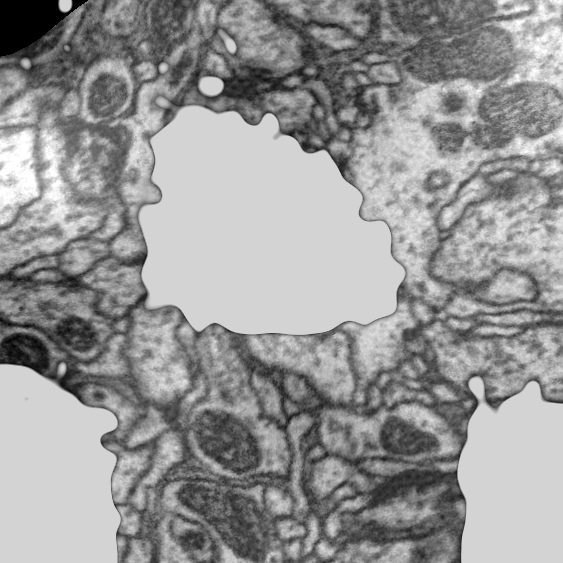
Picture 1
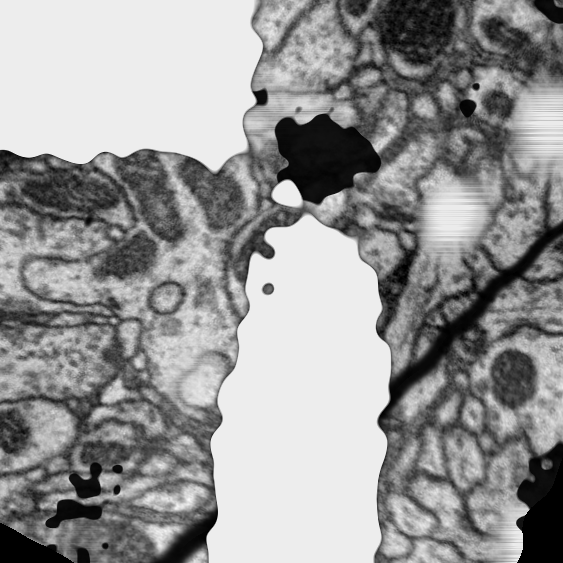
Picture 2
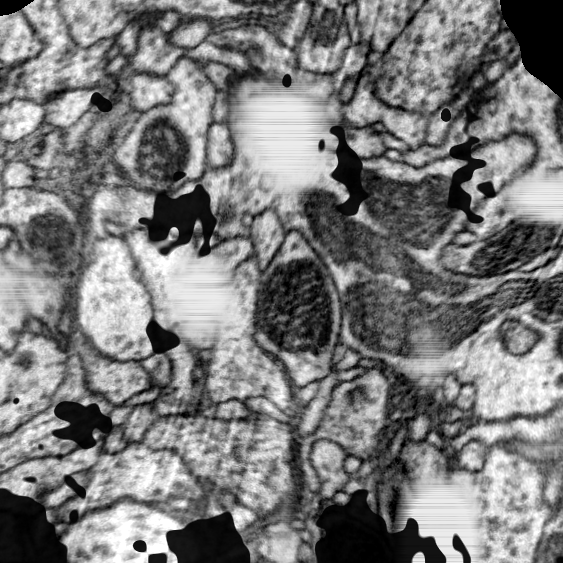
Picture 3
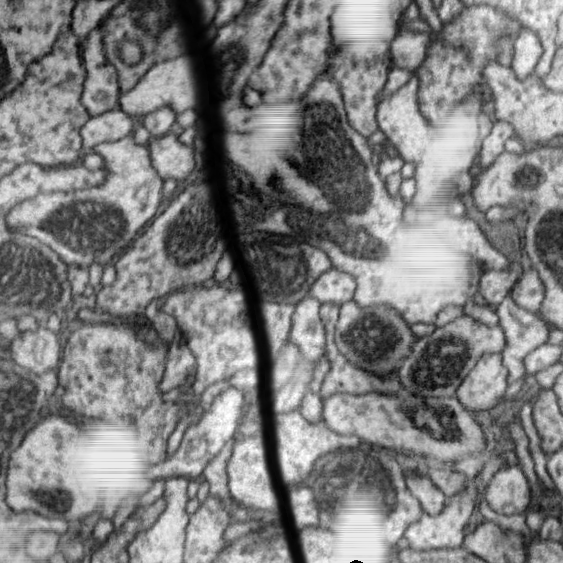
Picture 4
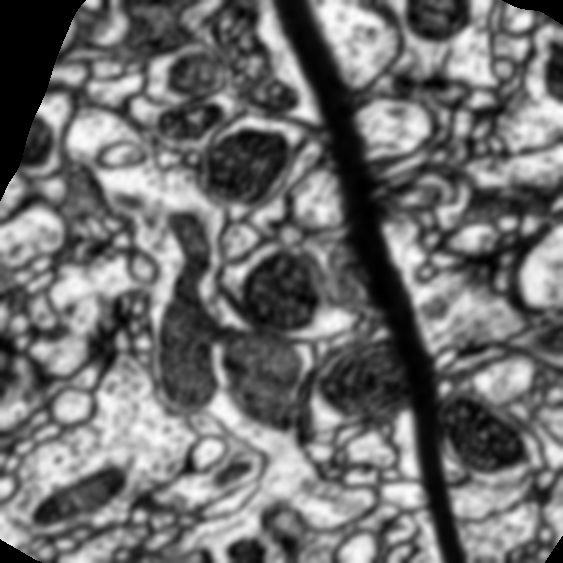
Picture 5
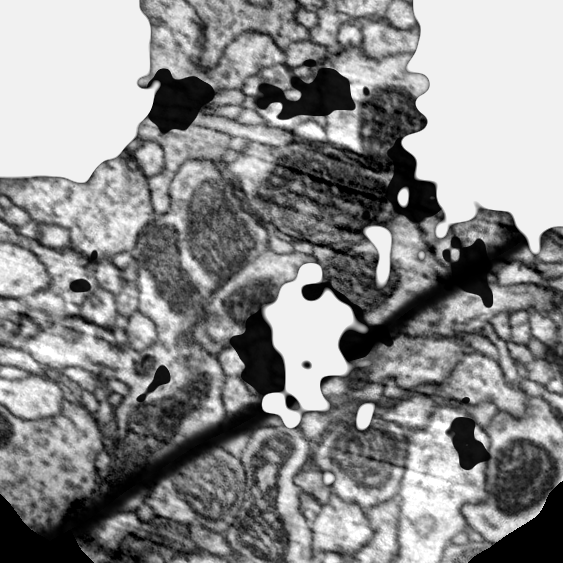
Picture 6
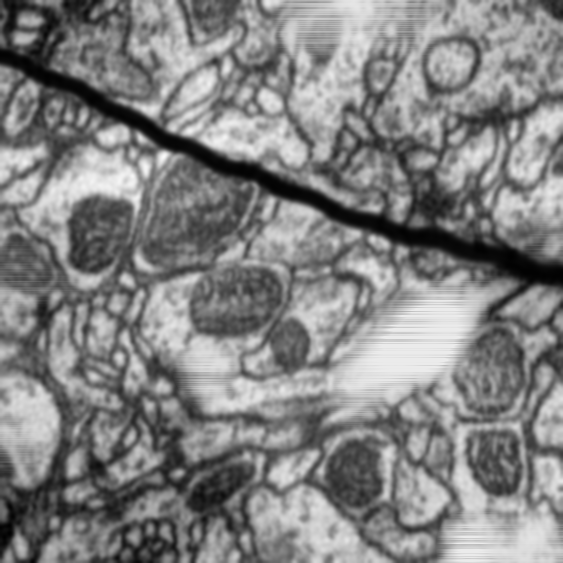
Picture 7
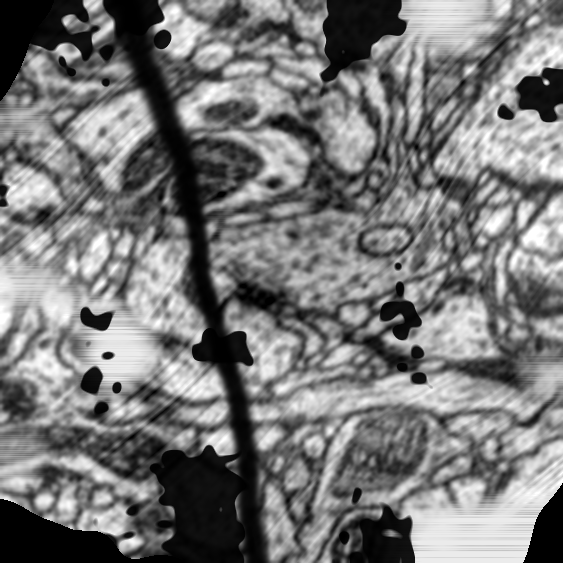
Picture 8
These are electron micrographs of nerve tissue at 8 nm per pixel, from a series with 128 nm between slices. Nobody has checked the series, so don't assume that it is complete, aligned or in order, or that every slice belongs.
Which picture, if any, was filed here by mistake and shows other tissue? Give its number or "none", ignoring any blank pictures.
none

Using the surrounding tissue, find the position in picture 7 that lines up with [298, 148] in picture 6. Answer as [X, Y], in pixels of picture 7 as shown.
[172, 163]

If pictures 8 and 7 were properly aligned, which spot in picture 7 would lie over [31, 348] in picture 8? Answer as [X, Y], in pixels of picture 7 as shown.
[79, 426]

